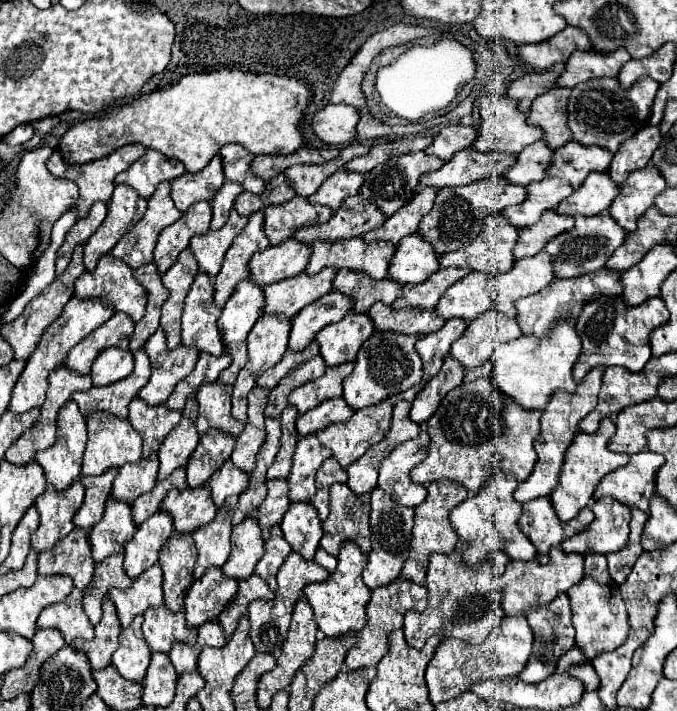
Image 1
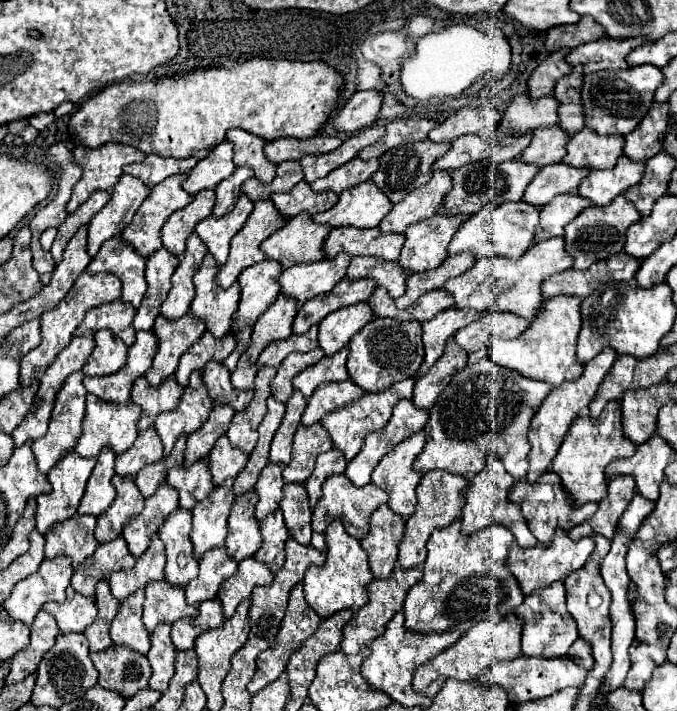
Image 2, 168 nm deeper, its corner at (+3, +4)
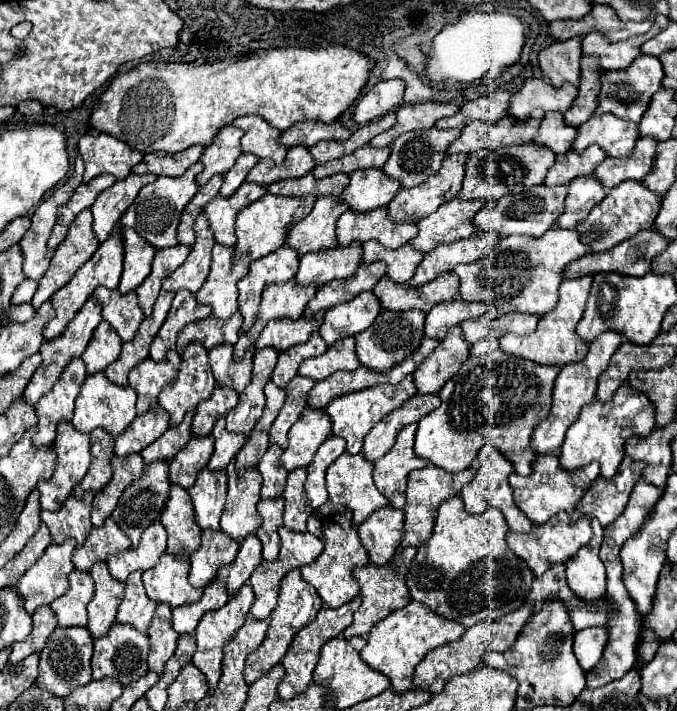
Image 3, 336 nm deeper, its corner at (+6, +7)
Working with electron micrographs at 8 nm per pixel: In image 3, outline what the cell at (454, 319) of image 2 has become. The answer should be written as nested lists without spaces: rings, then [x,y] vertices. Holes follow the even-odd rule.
[[[460,298],[436,304],[428,314],[426,314],[426,328],[424,334],[428,338],[442,340],[446,332],[464,322],[467,319],[474,319],[482,316],[487,311],[487,305],[481,302],[464,302]]]

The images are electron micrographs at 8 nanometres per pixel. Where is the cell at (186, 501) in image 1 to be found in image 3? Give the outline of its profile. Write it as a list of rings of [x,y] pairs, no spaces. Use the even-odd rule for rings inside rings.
[[[192,436],[190,442],[170,460],[170,482],[190,488],[198,476],[198,472],[206,466],[214,450],[214,438],[212,436]]]

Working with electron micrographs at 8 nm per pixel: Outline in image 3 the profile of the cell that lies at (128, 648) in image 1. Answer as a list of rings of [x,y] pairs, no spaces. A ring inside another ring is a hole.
[[[136,570],[126,578],[126,582],[124,582],[126,592],[124,592],[124,598],[118,606],[116,622],[132,624],[142,634],[148,634],[148,626],[150,626],[150,620],[154,616],[156,604],[154,604],[154,600],[150,600],[146,596],[140,576],[142,576],[142,570]]]

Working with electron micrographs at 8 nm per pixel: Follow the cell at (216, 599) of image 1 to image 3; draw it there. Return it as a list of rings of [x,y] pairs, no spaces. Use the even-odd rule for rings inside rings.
[[[204,530],[200,548],[192,554],[192,568],[190,568],[190,584],[204,588],[206,582],[216,578],[220,564],[230,564],[240,550],[240,544],[234,542],[222,530]]]

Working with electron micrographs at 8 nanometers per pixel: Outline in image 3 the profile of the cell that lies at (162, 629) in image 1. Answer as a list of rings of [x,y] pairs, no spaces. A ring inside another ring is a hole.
[[[164,552],[160,562],[142,574],[146,594],[156,602],[168,604],[170,608],[196,602],[202,596],[202,588],[190,586],[188,572],[190,558],[186,554],[172,556]]]

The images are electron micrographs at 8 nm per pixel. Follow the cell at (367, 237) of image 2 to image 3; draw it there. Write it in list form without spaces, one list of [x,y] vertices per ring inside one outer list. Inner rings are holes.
[[[388,208],[370,210],[366,214],[354,214],[348,210],[338,220],[338,246],[348,246],[350,242],[378,240],[386,248],[400,248],[416,236],[416,220],[394,222],[388,216]]]

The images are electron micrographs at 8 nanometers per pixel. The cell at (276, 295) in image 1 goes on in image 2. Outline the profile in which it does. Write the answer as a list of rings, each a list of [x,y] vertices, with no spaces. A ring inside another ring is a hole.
[[[339,253],[335,259],[289,267],[279,277],[281,293],[297,303],[313,299],[321,293],[329,293],[345,277],[349,259],[351,257],[347,253]]]

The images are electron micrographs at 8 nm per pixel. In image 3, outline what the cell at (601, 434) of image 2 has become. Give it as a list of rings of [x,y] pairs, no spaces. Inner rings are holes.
[[[624,384],[610,402],[590,402],[586,408],[582,408],[580,418],[566,432],[566,440],[562,444],[560,454],[560,468],[576,470],[590,462],[598,462],[600,474],[610,478],[616,474],[624,458],[624,442],[634,434],[648,436],[652,428],[654,428],[654,406],[650,406],[646,394],[640,394],[640,390],[638,392],[630,390],[630,386]]]

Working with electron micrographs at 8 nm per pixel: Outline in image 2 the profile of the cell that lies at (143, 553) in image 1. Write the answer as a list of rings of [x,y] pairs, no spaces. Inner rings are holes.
[[[167,483],[161,485],[161,489],[157,489],[153,497],[145,499],[145,509],[141,511],[141,515],[131,519],[123,529],[123,537],[133,557],[141,557],[145,553],[153,533],[159,531],[159,525],[163,525],[171,511],[177,507],[177,491],[173,491],[173,487],[169,487]]]

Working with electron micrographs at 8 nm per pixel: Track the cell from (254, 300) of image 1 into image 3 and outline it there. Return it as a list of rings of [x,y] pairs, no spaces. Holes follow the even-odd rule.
[[[282,246],[276,252],[258,258],[250,264],[248,274],[238,282],[240,290],[240,312],[244,316],[242,332],[248,330],[258,314],[260,296],[266,284],[270,282],[286,282],[294,278],[298,270],[298,252],[290,250],[290,246]]]

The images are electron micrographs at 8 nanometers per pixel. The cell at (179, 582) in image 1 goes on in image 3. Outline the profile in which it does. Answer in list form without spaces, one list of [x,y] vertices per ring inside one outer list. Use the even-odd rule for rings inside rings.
[[[180,486],[170,488],[170,498],[162,512],[162,524],[168,530],[166,552],[192,554],[200,546],[202,530],[198,530],[198,524],[194,522],[194,506],[190,506],[190,496]]]

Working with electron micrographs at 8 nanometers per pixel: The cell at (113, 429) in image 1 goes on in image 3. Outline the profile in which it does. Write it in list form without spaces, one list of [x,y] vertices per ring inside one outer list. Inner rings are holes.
[[[104,372],[86,376],[86,382],[80,386],[80,394],[76,398],[76,408],[72,416],[74,428],[78,428],[80,432],[92,432],[94,428],[104,428],[106,432],[118,436],[128,428],[128,424],[134,418],[136,418],[136,390],[134,388],[114,386],[114,382],[110,382]]]

